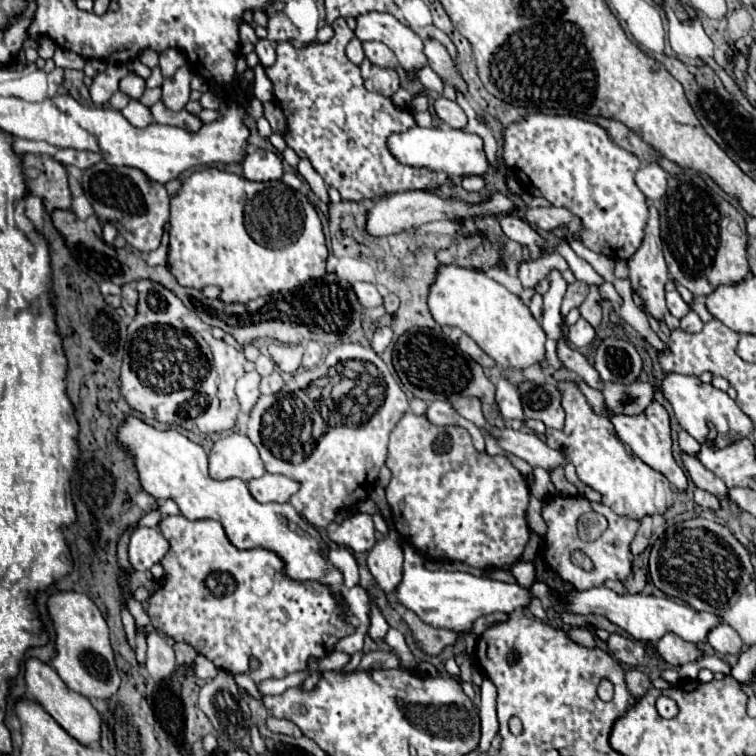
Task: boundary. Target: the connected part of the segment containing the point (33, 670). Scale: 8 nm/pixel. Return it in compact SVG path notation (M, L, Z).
M28 660L26 662L26 684L28 684L28 694L72 736L76 738L82 746L92 746L100 742L100 714L96 708L90 704L90 700L74 690L70 690L62 678L56 674L54 668L40 660Z

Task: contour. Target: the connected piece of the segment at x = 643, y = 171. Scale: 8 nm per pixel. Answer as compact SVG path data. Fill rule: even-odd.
M656 162L646 164L636 172L636 186L650 200L660 200L664 196L666 180L668 180L668 174L660 166L656 166Z

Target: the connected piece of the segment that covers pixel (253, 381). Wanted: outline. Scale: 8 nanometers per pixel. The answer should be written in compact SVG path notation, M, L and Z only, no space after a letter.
M252 370L252 372L246 372L246 374L238 380L238 384L236 384L238 402L240 402L240 408L242 408L244 414L248 414L248 412L254 408L258 396L260 396L258 384L260 384L260 376L258 376L258 372L254 372L254 370Z

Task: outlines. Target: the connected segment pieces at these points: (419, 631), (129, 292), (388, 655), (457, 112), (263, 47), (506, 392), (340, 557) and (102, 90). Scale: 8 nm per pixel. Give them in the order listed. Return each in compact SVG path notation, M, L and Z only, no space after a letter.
M410 610L403 613L403 619L413 632L414 642L416 646L428 654L428 656L438 656L448 644L454 644L458 640L458 632L452 630L436 630L424 622L420 622L420 618L416 618L416 614L412 614Z
M124 284L122 286L122 308L126 310L126 314L130 318L136 316L136 304L138 304L138 292L136 292L136 284Z
M368 652L364 654L358 670L372 672L376 668L400 668L400 658L394 652Z
M440 96L438 100L434 100L434 112L450 128L464 128L466 126L466 114L464 114L464 110L456 102L452 102L452 100L444 98L444 96Z
M258 40L258 44L256 44L256 54L258 54L258 60L260 60L262 68L272 66L272 62L276 60L274 44L272 44L272 42L268 42L268 40Z
M500 378L498 384L496 384L496 404L498 404L500 414L502 414L504 420L508 420L508 418L522 420L524 418L518 388L504 378Z
M338 548L338 550L328 552L328 556L330 556L332 564L344 574L344 586L358 586L358 580L360 580L358 564L356 564L352 552L346 548Z
M110 64L104 72L96 74L90 86L90 98L96 106L106 104L114 92L118 92L118 82L128 74L124 64Z

